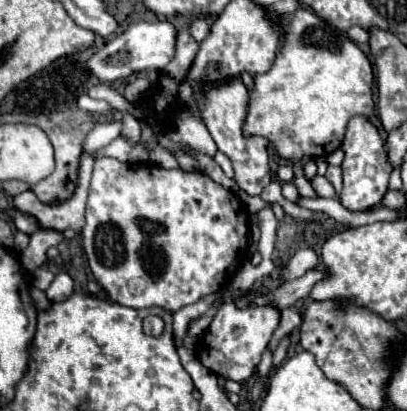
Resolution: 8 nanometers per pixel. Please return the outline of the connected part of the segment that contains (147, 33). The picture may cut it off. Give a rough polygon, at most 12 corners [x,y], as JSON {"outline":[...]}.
{"outline":[[135,22],[89,58],[101,82],[159,74],[173,60],[177,30]]}

